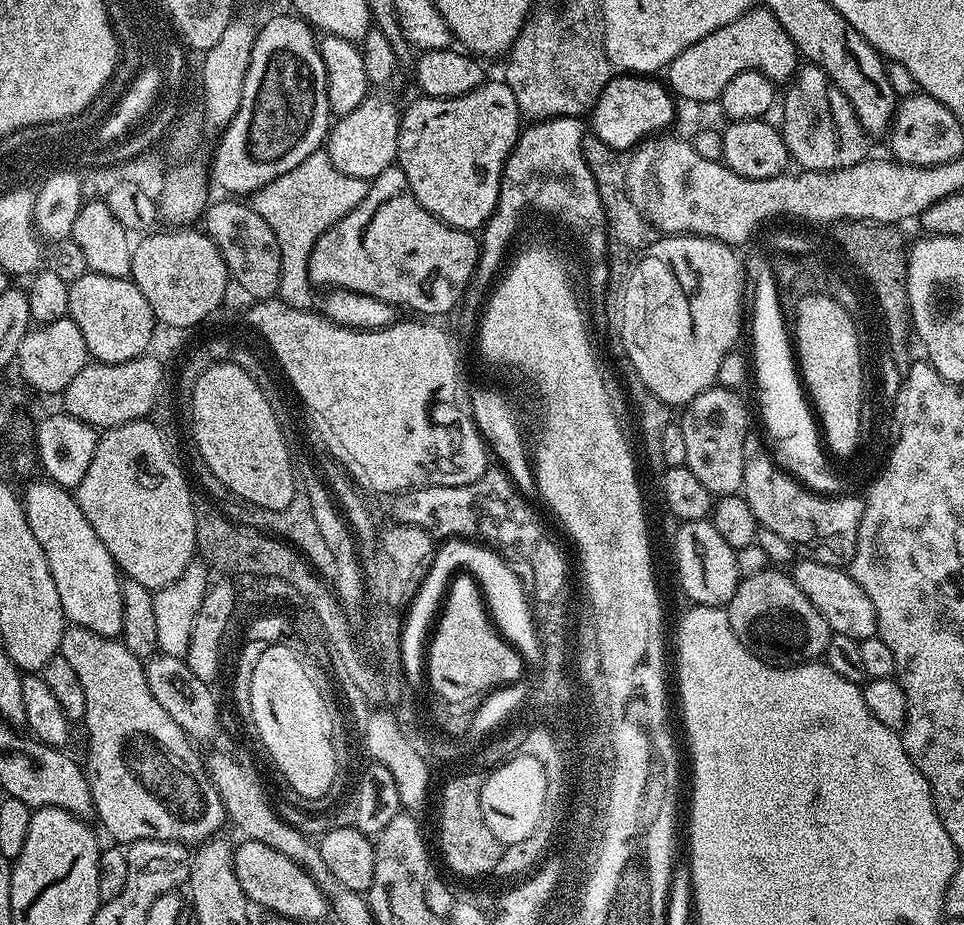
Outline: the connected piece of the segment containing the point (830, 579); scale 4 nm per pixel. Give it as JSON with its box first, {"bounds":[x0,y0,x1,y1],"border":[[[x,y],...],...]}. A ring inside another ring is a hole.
{"bounds":[790,558,876,641],"border":[[[800,558],[795,561],[790,575],[802,594],[806,594],[810,602],[814,602],[814,610],[818,610],[822,618],[826,618],[833,633],[846,634],[846,638],[858,641],[876,635],[874,602],[870,602],[870,598],[866,598],[866,590],[862,590],[862,586],[854,582],[851,571]]]}

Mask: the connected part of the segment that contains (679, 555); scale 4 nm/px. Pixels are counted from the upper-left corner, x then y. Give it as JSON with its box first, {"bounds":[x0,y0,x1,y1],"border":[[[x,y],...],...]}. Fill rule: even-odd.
{"bounds":[676,519,742,608],"border":[[[711,519],[685,520],[679,527],[676,532],[676,576],[680,579],[681,590],[692,599],[693,605],[705,604],[711,608],[728,605],[742,579],[736,561],[736,549],[728,545],[722,534],[718,534]]]}

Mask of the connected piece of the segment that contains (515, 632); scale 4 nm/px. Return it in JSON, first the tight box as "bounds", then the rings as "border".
{"bounds":[400,538,540,682],"border":[[[452,538],[448,544],[437,551],[432,560],[430,570],[418,590],[418,594],[408,605],[406,615],[402,620],[402,631],[400,645],[404,647],[402,655],[402,672],[406,680],[419,682],[426,678],[426,641],[430,636],[432,626],[428,622],[428,616],[437,619],[442,608],[442,601],[446,596],[446,589],[454,574],[463,570],[471,575],[472,579],[480,585],[485,605],[492,623],[495,624],[497,632],[521,654],[539,655],[540,632],[536,629],[536,620],[532,617],[532,608],[528,605],[529,593],[523,579],[516,577],[517,569],[509,564],[503,556],[497,554],[493,549],[479,543],[469,542],[464,538]]]}

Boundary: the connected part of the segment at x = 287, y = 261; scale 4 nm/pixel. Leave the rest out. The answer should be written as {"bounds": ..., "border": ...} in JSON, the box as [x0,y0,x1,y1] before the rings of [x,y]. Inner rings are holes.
{"bounds":[250,150,369,310],"border":[[[318,150],[294,169],[278,175],[253,193],[250,203],[261,214],[278,240],[280,276],[278,298],[294,309],[310,310],[312,283],[308,276],[309,256],[318,238],[358,206],[368,193],[369,181],[342,174],[330,162],[327,151]]]}

